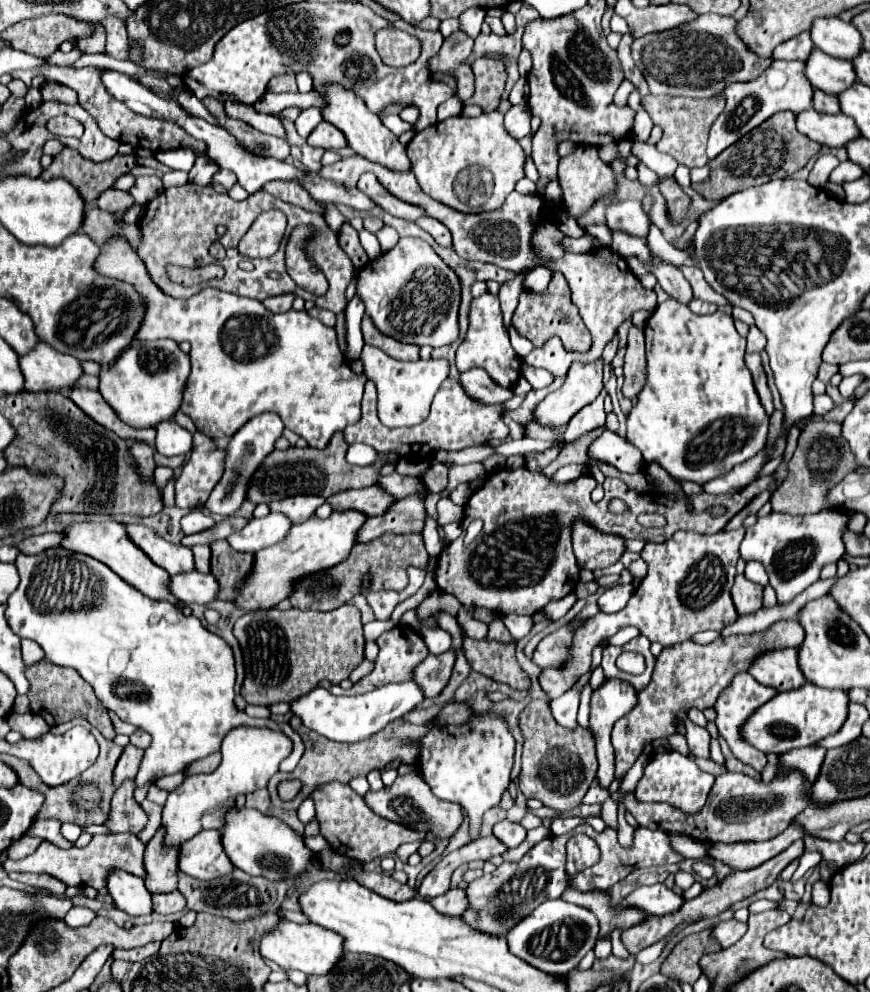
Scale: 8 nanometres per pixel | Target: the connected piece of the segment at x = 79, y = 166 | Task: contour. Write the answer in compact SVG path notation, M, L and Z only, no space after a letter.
M64 148L52 164L42 170L42 180L52 178L64 178L80 192L82 200L86 204L96 204L100 192L108 190L122 174L130 172L136 164L134 156L120 156L116 154L112 160L106 160L102 164L94 164L86 158L82 158L74 148Z

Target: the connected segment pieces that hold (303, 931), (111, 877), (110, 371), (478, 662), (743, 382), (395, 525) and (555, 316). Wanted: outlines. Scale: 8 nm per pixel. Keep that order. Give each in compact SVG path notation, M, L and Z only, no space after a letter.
M278 920L276 928L266 932L260 940L260 954L276 962L284 970L300 970L304 974L326 974L344 954L342 936L316 924L296 924L290 920Z
M114 870L106 876L106 888L120 910L132 916L144 916L152 912L152 896L142 878L124 870Z
M134 340L114 360L112 366L108 364L108 366L100 368L100 394L114 408L114 412L118 412L118 416L126 424L138 426L138 428L148 428L148 426L156 426L162 420L172 420L174 412L180 408L182 386L186 386L188 374L190 374L190 356L184 354L174 340L152 340L152 342Z
M462 632L462 638L464 638L462 650L464 650L466 660L468 660L468 664L474 672L480 672L480 674L512 686L516 690L529 689L531 682L526 676L526 672L518 666L518 660L516 660L516 654L514 654L514 650L516 650L514 642L504 644L504 642L496 642L496 640L474 640L474 638L468 638L464 632Z
M668 298L666 302L658 304L656 312L650 316L650 320L646 322L646 384L644 388L638 392L636 396L636 404L632 406L630 414L628 414L628 430L626 430L626 438L630 440L630 444L634 444L640 452L646 464L656 462L660 464L672 478L678 480L690 480L696 484L704 484L708 480L718 478L720 474L724 474L724 458L730 456L730 470L750 458L754 458L764 446L766 446L766 438L768 438L768 424L770 424L770 416L766 414L764 406L760 404L758 392L754 388L752 382L752 374L744 364L744 352L746 352L746 340L736 332L734 328L734 320L730 314L716 310L714 314L706 314L706 316L698 316L694 314L686 304L680 304L672 298Z
M406 496L390 504L390 508L382 516L366 518L362 528L356 534L356 542L366 544L384 532L398 532L398 534L420 534L424 526L424 500L418 496Z
M554 274L544 292L532 292L532 290L522 292L512 324L524 338L528 338L532 344L538 346L550 340L550 336L558 336L564 344L564 350L568 352L586 352L590 348L590 332L586 332L586 326L578 316L578 308L570 300L570 288L566 288L564 276L558 274Z

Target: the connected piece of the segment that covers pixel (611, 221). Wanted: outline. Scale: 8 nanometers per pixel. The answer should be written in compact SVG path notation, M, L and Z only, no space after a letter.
M614 200L606 208L606 222L610 228L626 228L634 236L648 236L650 220L642 212L638 200Z

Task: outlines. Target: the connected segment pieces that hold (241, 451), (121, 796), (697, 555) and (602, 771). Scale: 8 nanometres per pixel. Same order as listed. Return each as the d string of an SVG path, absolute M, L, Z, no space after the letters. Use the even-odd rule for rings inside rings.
M264 412L260 416L254 416L252 420L248 420L234 436L232 442L228 446L228 456L226 456L226 472L220 480L220 484L216 484L214 492L210 494L206 508L212 514L220 514L220 516L232 516L240 504L244 502L246 496L246 484L250 482L252 472L258 468L258 464L266 458L266 454L270 454L274 450L274 442L278 436L282 436L284 424L280 420L278 414L274 412Z
M132 780L122 784L122 788L118 788L118 792L114 794L108 820L104 822L104 826L112 834L120 834L120 832L138 834L146 826L148 816L140 808L140 804L136 804L132 794L134 794L134 782Z
M744 528L734 532L716 534L696 534L696 532L676 532L672 538L660 544L646 544L642 550L642 560L648 564L646 578L634 590L626 608L618 614L596 614L588 618L572 638L570 658L560 668L544 668L538 676L542 690L550 700L568 692L576 680L588 672L592 650L600 640L612 638L624 626L636 626L650 642L658 642L664 648L692 640L694 634L704 630L722 630L738 620L738 612L730 598L730 588L736 576L736 562L740 558L738 546L742 542Z
M606 680L600 690L592 694L590 704L590 726L596 732L598 748L598 784L608 788L614 780L614 750L610 742L610 732L616 720L626 716L638 704L636 692L630 684L622 680Z

